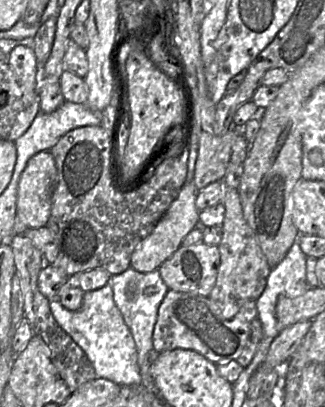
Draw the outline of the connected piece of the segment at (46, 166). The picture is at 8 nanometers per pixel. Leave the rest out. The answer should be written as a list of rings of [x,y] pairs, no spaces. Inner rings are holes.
[[[40,151],[28,160],[19,179],[16,201],[16,217],[27,228],[46,226],[56,176],[55,161],[49,151]]]

